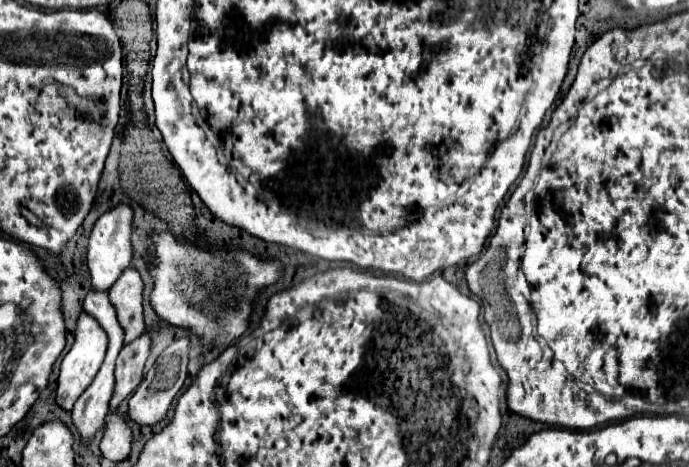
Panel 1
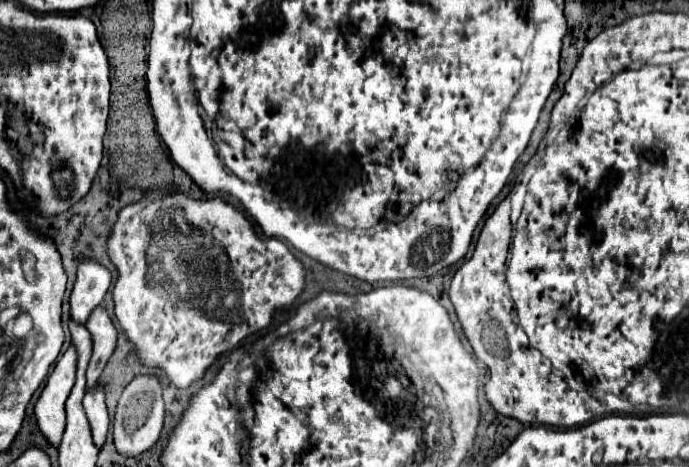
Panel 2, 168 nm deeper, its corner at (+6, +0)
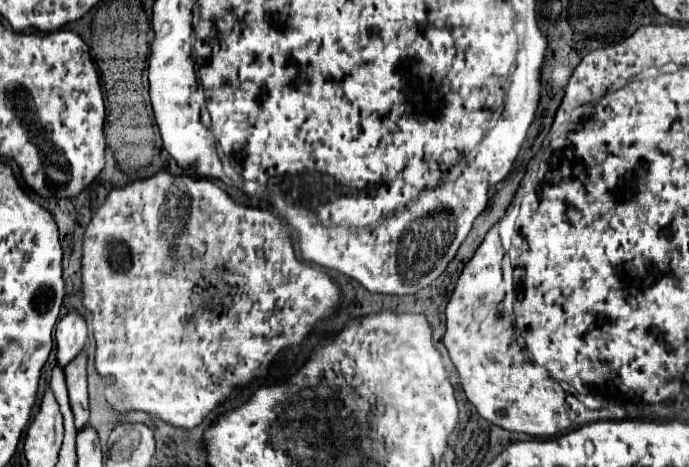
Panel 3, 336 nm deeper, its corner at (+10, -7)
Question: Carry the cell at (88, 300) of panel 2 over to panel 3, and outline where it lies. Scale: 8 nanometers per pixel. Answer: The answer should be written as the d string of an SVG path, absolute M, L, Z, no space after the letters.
M68 309L66 315L58 321L56 325L56 343L58 343L58 365L66 367L78 351L84 349L88 339L88 329L86 329L86 319L76 311Z

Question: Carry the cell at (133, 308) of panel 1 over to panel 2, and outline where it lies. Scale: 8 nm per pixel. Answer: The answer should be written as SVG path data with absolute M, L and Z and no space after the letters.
M98 306L92 312L92 316L86 322L86 328L90 330L90 336L94 340L94 356L90 356L90 364L86 368L86 390L90 390L96 384L102 368L106 366L106 360L114 352L118 332L116 332L108 312L102 306Z

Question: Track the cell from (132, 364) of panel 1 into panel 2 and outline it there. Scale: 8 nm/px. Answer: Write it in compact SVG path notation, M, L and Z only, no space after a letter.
M94 386L86 396L84 396L84 410L90 422L90 430L92 430L92 440L94 446L98 450L102 450L104 442L106 442L106 434L108 434L108 426L110 426L110 418L108 418L108 410L106 410L106 402L104 402L104 390Z

